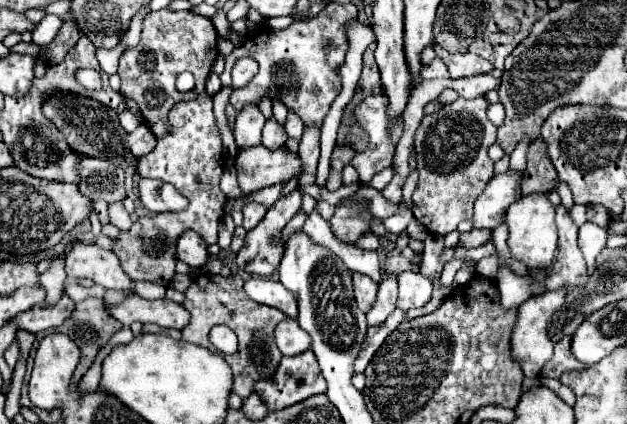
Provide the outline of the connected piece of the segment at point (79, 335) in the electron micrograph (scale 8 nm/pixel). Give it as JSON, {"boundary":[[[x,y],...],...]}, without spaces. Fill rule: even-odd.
{"boundary":[[[104,312],[104,326],[94,326],[94,322],[82,322],[82,320],[74,320],[74,318],[68,318],[62,326],[60,326],[60,332],[62,334],[68,334],[70,338],[74,338],[74,342],[78,344],[82,356],[80,356],[80,364],[72,376],[72,384],[78,384],[78,380],[84,376],[84,372],[90,368],[94,356],[98,354],[98,350],[102,346],[106,346],[106,342],[110,340],[110,336],[120,330],[120,324]]]}

